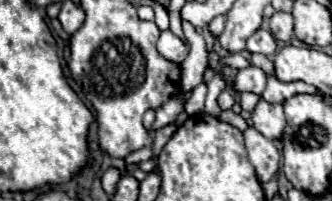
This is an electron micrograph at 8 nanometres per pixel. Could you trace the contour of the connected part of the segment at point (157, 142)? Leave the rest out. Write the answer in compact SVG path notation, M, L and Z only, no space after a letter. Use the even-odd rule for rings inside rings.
M168 125L168 127L164 127L162 131L156 131L156 135L154 135L154 145L152 145L152 157L154 157L154 159L158 159L162 147L164 147L166 141L174 135L174 131L176 131L176 125Z

